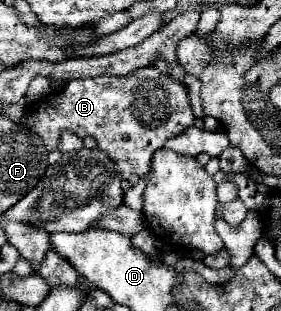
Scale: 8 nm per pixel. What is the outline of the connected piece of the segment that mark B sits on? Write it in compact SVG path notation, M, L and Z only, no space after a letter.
M145 67L129 77L101 75L93 79L73 79L61 91L33 105L21 123L39 133L49 151L57 149L57 137L63 129L79 137L95 137L97 145L119 165L121 177L129 179L131 173L139 177L147 175L153 153L161 149L167 139L191 127L193 121L195 115L187 87L155 67Z

